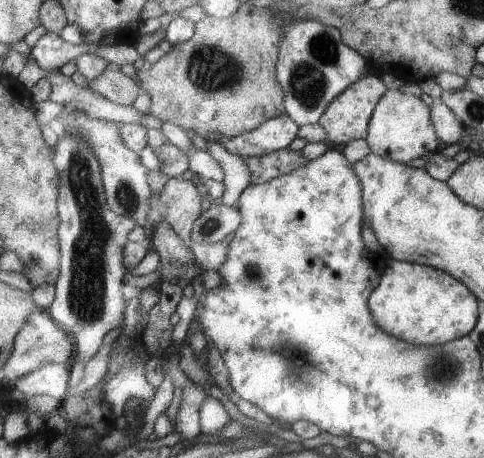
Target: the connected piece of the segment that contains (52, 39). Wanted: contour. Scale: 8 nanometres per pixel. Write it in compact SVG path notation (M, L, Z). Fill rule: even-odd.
M46 32L41 36L31 51L40 68L46 72L61 70L67 62L87 53L103 56L103 47L99 48L95 43L71 44L54 32Z

